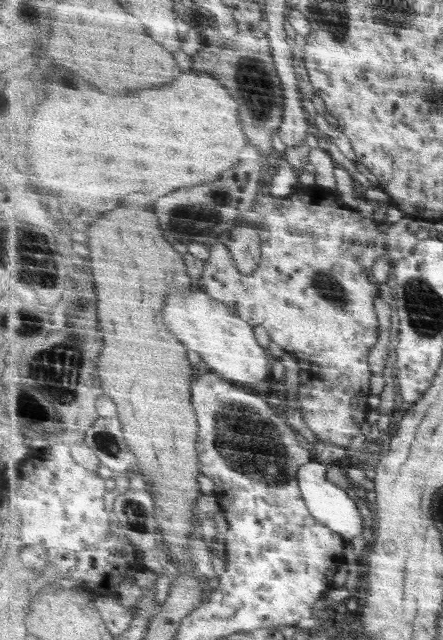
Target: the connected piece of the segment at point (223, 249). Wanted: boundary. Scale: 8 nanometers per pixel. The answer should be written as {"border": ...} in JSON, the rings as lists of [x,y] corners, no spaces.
{"border":[[[318,184],[303,186],[301,193],[279,199],[272,194],[261,195],[253,210],[265,219],[259,226],[263,240],[263,259],[259,268],[251,275],[240,273],[227,246],[215,243],[210,246],[211,257],[206,260],[200,287],[236,310],[255,328],[263,326],[269,329],[273,342],[297,355],[299,361],[309,361],[305,365],[308,369],[307,385],[301,387],[301,397],[297,399],[303,420],[323,443],[351,447],[353,437],[361,434],[363,423],[372,411],[369,397],[373,394],[374,374],[369,365],[369,355],[379,341],[377,298],[381,296],[380,283],[373,269],[379,257],[388,253],[385,225],[347,205],[338,189]]]}

